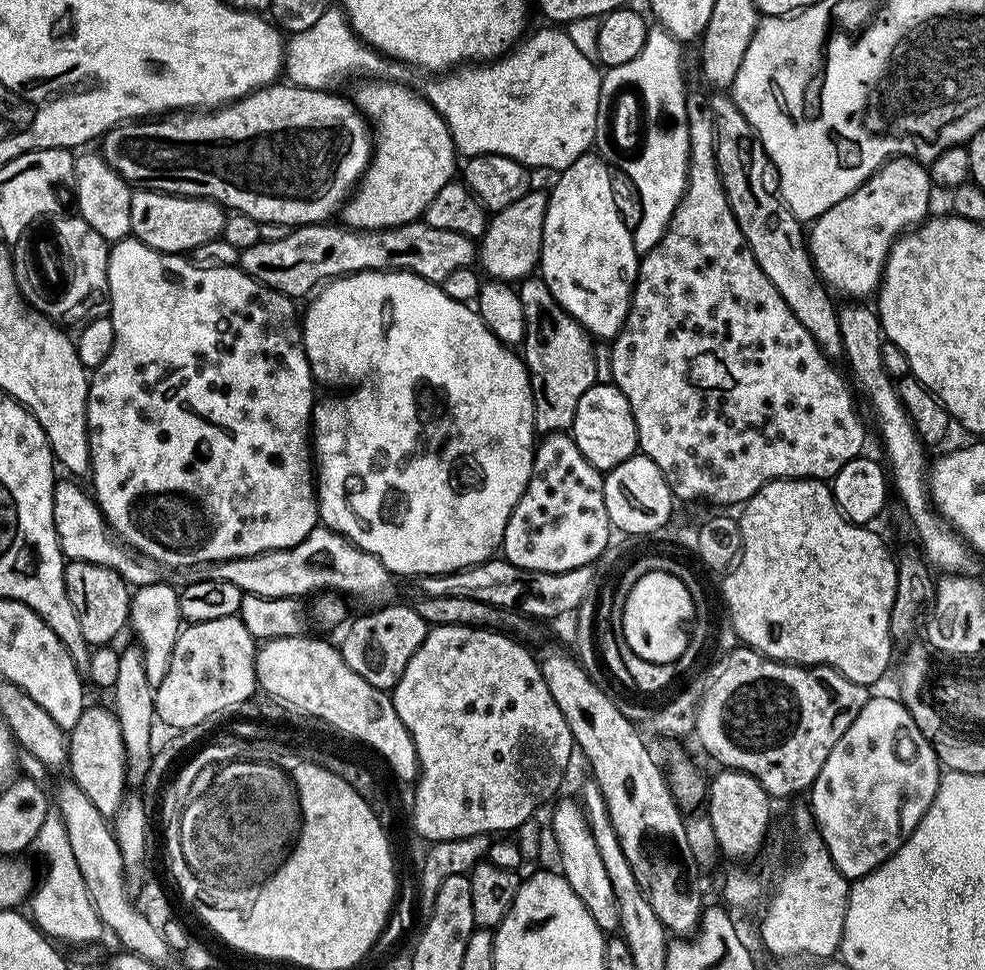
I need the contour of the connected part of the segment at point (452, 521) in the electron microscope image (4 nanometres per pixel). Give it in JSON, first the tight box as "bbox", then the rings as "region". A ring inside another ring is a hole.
{"bbox":[302,272,538,578],"region":[[[355,272],[349,276],[337,276],[335,280],[329,280],[307,301],[308,309],[302,312],[302,335],[304,338],[304,353],[308,355],[308,365],[312,371],[312,379],[317,385],[324,388],[340,388],[337,396],[324,396],[315,401],[312,409],[311,431],[314,433],[314,472],[318,477],[316,480],[316,503],[320,505],[320,520],[323,527],[332,528],[338,534],[356,544],[362,550],[374,554],[386,570],[392,572],[393,577],[408,576],[407,578],[419,578],[422,576],[441,576],[457,572],[463,568],[469,568],[475,564],[481,564],[493,559],[501,551],[506,526],[510,522],[510,514],[514,514],[514,506],[522,498],[522,494],[528,485],[528,479],[532,476],[532,459],[536,456],[536,446],[538,443],[538,433],[536,430],[536,407],[532,397],[532,383],[528,377],[528,367],[524,365],[523,359],[516,356],[511,347],[503,344],[498,337],[486,326],[486,322],[480,317],[479,311],[471,303],[463,304],[460,300],[455,300],[452,296],[444,293],[445,289],[438,284],[432,284],[428,280],[423,280],[418,274],[413,272]]]}

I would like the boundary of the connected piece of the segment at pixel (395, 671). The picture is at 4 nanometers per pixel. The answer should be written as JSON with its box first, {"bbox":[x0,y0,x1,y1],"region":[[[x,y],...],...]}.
{"bbox":[338,602,430,690],"region":[[[403,602],[388,604],[365,613],[365,616],[358,617],[356,621],[353,619],[347,625],[348,633],[344,641],[338,644],[340,653],[346,666],[350,666],[358,678],[366,678],[366,682],[375,688],[391,690],[402,678],[418,646],[422,646],[430,625],[422,618],[422,614],[416,612],[415,607],[408,605],[407,608]]]}

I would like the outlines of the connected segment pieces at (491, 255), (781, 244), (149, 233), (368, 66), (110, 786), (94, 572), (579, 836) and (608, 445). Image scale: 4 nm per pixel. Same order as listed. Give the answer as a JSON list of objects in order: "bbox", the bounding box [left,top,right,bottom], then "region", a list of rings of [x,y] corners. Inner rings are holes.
[{"bbox":[478,190,548,282],"region":[[[530,190],[518,202],[506,206],[501,212],[495,213],[488,221],[488,228],[484,231],[478,244],[478,264],[484,267],[491,279],[501,282],[519,282],[531,277],[537,271],[540,262],[540,247],[543,238],[543,220],[546,218],[548,196],[543,192]]]},{"bbox":[710,94,844,361],"region":[[[716,94],[716,97],[711,97],[710,103],[712,113],[716,116],[718,174],[722,178],[722,186],[726,198],[730,202],[730,210],[738,222],[750,250],[754,254],[762,274],[766,274],[766,278],[770,278],[774,290],[778,290],[778,294],[782,294],[786,306],[790,306],[790,310],[794,310],[798,322],[802,322],[802,326],[806,326],[806,330],[810,330],[810,338],[814,338],[820,351],[828,357],[829,361],[839,361],[844,355],[844,347],[842,346],[842,330],[838,326],[837,305],[834,306],[828,301],[829,293],[816,272],[816,266],[813,264],[811,256],[808,255],[806,232],[805,229],[800,229],[803,228],[801,221],[797,220],[796,215],[783,202],[779,193],[780,175],[776,172],[775,166],[772,165],[772,159],[768,157],[762,146],[760,134],[753,128],[747,115],[743,111],[740,113],[741,105],[739,103],[736,105],[728,97],[728,94]]]},{"bbox":[130,190,226,254],"region":[[[151,190],[133,191],[130,198],[131,235],[159,252],[173,254],[191,254],[196,248],[212,240],[221,239],[224,235],[226,212],[214,200],[204,200],[200,196],[171,196],[169,192],[153,192]]]},{"bbox":[283,6,402,92],"region":[[[340,6],[328,8],[326,14],[322,14],[322,18],[314,22],[314,26],[291,33],[286,40],[283,75],[287,83],[294,84],[297,88],[309,88],[319,92],[336,90],[343,80],[348,80],[351,76],[387,78],[396,82],[401,79],[400,71],[402,68],[399,63],[389,62],[356,35],[356,31],[350,26],[348,15]]]},{"bbox":[68,707,130,817],"region":[[[85,707],[82,718],[71,728],[68,737],[68,763],[72,768],[71,779],[102,810],[106,817],[115,817],[126,799],[124,787],[130,783],[128,759],[124,753],[122,730],[116,721],[116,713],[111,707]]]},{"bbox":[64,560,132,645],"region":[[[81,560],[67,561],[64,566],[64,577],[66,594],[70,594],[70,602],[74,602],[74,610],[78,614],[78,622],[82,622],[82,634],[86,637],[88,645],[111,645],[112,639],[130,624],[132,611],[130,585],[114,570]]]},{"bbox":[552,798,620,934],"region":[[[576,798],[559,800],[555,801],[555,804],[557,803],[556,809],[552,812],[552,836],[556,839],[557,850],[560,851],[561,866],[559,865],[559,867],[562,869],[566,882],[570,882],[574,894],[578,894],[578,898],[582,898],[586,910],[590,910],[590,918],[594,918],[594,922],[600,927],[600,931],[605,934],[615,933],[620,927],[618,902],[614,898],[614,886],[610,886],[610,878],[606,874],[606,866],[602,862],[602,854],[598,852],[598,842],[594,840],[594,834],[588,825],[584,807],[580,805],[579,799]]]},{"bbox":[570,382,640,474],"region":[[[611,382],[594,383],[582,398],[578,398],[578,410],[574,410],[570,435],[580,453],[604,474],[635,456],[640,442],[630,402],[626,402],[626,394]]]}]

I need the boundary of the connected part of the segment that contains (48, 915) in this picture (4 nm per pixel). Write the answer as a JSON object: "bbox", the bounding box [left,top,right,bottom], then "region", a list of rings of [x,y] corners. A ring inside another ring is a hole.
{"bbox":[30,811,102,944],"region":[[[49,811],[46,822],[42,822],[42,830],[38,830],[34,848],[48,859],[48,873],[42,876],[42,883],[30,897],[30,916],[36,927],[56,942],[60,942],[63,936],[68,936],[72,944],[88,944],[91,940],[98,939],[102,925],[86,890],[86,882],[82,882],[82,870],[78,870],[78,862],[74,862],[70,838],[58,811]],[[51,920],[56,924],[48,924]]]}

